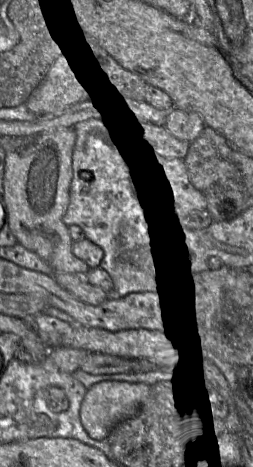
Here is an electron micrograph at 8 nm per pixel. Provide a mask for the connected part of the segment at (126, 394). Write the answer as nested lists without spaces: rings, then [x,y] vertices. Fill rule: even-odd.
[[[102,381],[88,389],[82,401],[80,418],[88,435],[95,440],[105,440],[119,422],[135,416],[150,392],[150,385],[124,381]]]

